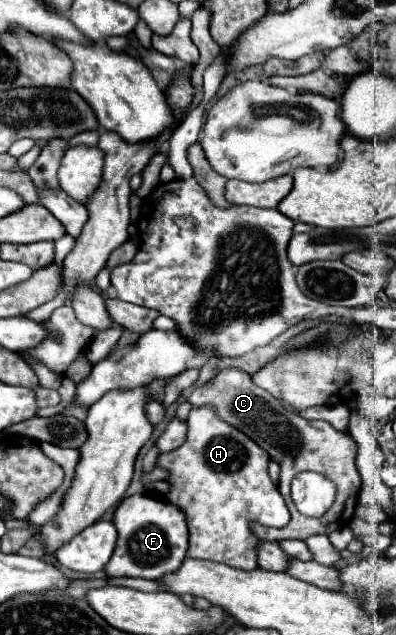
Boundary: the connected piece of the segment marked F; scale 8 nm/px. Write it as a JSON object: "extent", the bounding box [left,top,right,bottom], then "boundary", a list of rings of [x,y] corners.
{"extent":[104,494,188,580],"boundary":[[[134,494],[124,498],[114,512],[114,524],[118,528],[118,542],[108,566],[104,568],[108,572],[108,578],[134,576],[158,580],[164,574],[174,572],[186,558],[188,550],[186,516],[176,504],[164,498],[156,498],[150,494]]]}

